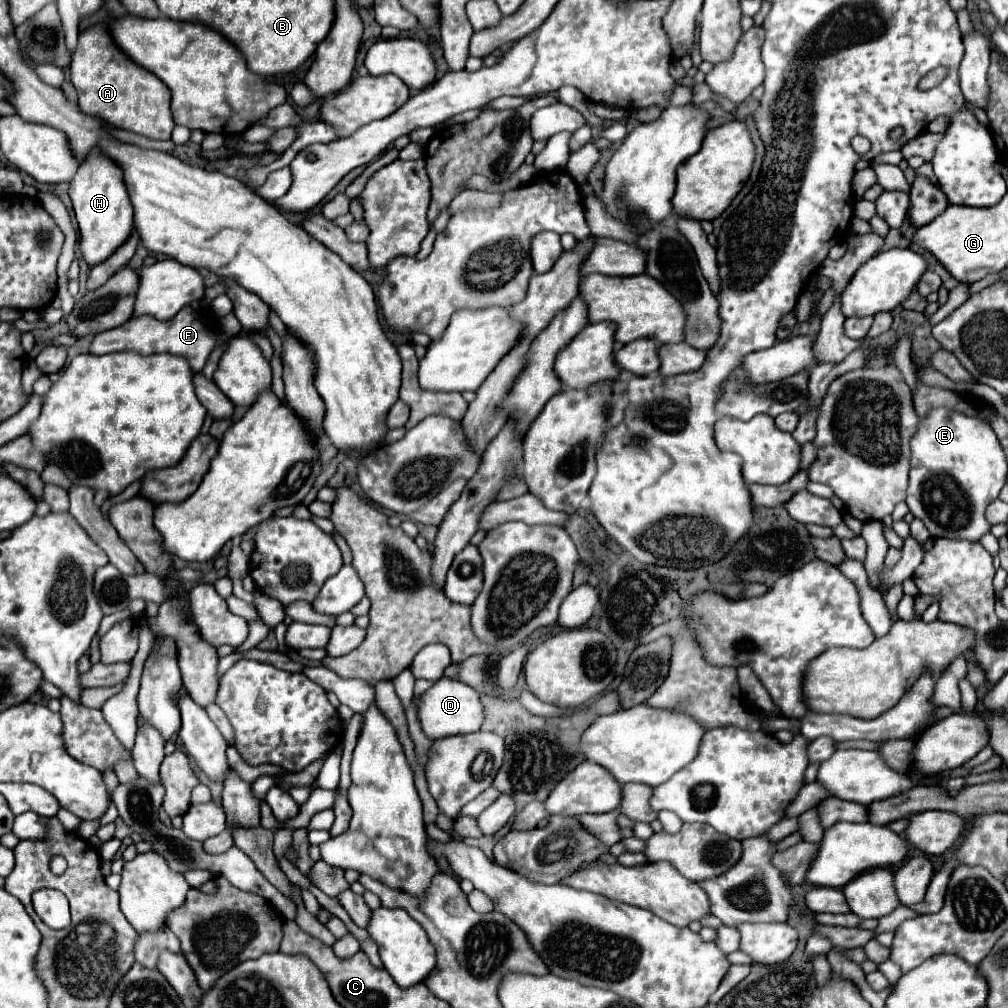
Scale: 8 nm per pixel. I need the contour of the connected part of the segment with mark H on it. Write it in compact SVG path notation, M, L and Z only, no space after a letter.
M93 150L79 166L69 188L69 196L81 232L81 258L87 262L87 266L97 266L115 254L115 250L127 242L133 230L133 206L123 182L123 170L113 160L109 162L103 152Z

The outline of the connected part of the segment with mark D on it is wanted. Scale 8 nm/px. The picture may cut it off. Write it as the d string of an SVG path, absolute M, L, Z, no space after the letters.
M439 678L433 688L429 688L421 696L419 704L419 718L421 718L421 728L429 738L445 738L445 736L455 736L455 734L469 734L477 732L483 724L483 706L479 700L479 694L471 688L465 686L463 682L449 680L449 678Z

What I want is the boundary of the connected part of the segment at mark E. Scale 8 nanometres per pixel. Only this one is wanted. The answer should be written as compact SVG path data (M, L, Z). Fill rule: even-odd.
M949 408L929 410L911 438L909 464L907 506L915 518L923 520L931 536L977 542L989 532L985 508L997 500L1005 484L1007 460L997 434L985 420Z

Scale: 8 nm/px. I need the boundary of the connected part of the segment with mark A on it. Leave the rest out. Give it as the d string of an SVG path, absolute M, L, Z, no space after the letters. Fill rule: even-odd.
M95 24L79 34L79 44L71 60L71 82L79 94L79 108L85 114L101 116L115 128L129 130L151 140L169 140L175 128L169 102L169 88L149 70L131 62L113 42L107 28Z

